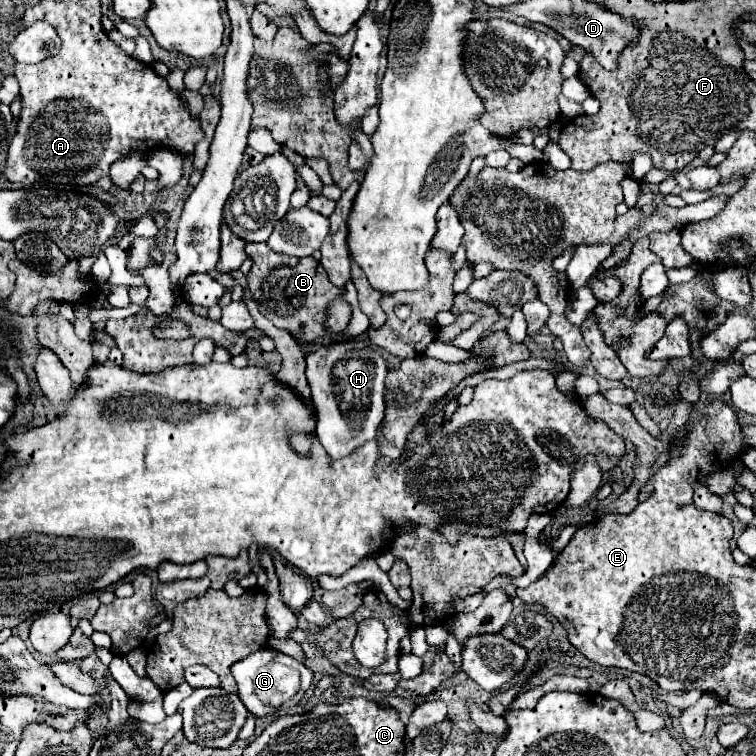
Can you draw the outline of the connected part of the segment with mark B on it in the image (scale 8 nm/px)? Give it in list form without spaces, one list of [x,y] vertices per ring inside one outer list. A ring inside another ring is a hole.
[[[253,244],[253,248],[247,252],[247,258],[253,260],[247,274],[247,290],[251,292],[251,298],[257,302],[257,308],[265,318],[269,318],[277,328],[297,334],[305,342],[315,342],[319,338],[331,336],[323,330],[327,306],[333,298],[339,298],[341,294],[345,296],[345,292],[331,284],[327,272],[313,256],[295,258],[273,254],[267,244]],[[277,270],[283,270],[283,274],[275,274]]]

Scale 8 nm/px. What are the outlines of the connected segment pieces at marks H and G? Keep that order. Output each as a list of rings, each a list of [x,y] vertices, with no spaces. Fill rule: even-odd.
[[[363,340],[339,342],[307,356],[307,380],[317,412],[317,438],[331,458],[343,458],[375,438],[385,416],[383,388],[387,370],[381,352]]]
[[[269,648],[257,650],[257,652],[249,654],[247,658],[241,658],[239,662],[235,662],[235,666],[231,666],[231,674],[237,682],[239,698],[243,700],[247,710],[255,716],[275,714],[279,708],[299,704],[303,700],[305,692],[311,688],[313,678],[315,678],[313,670],[309,670],[305,664],[301,664],[295,658],[289,658],[281,652],[269,650]]]

